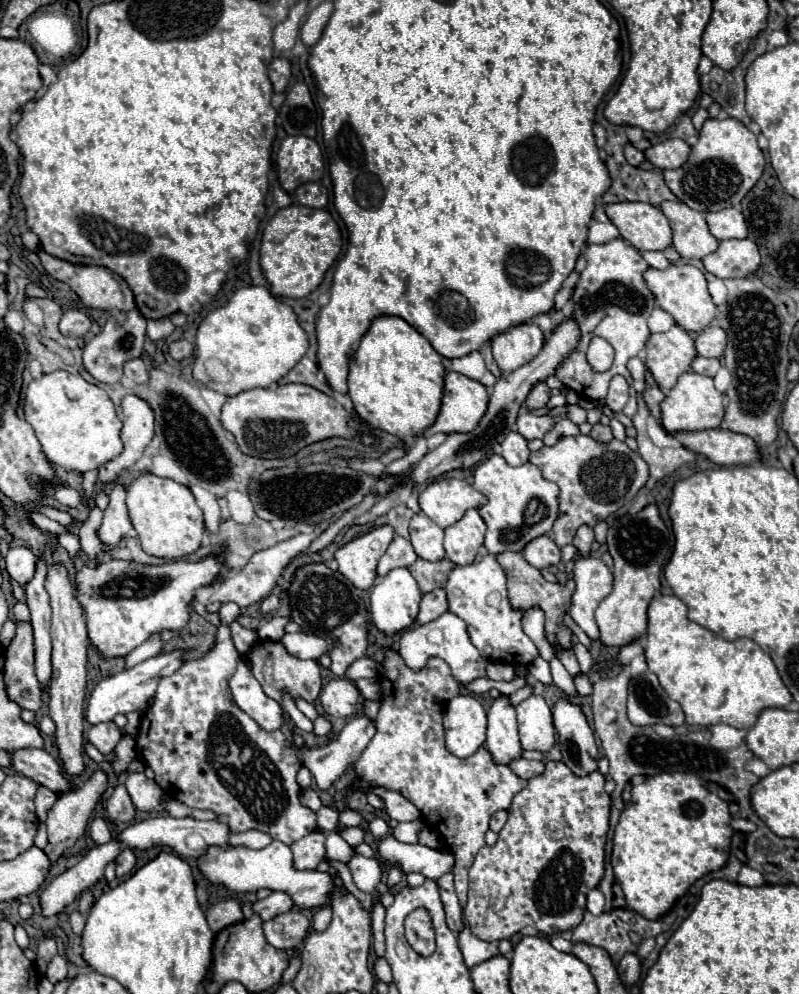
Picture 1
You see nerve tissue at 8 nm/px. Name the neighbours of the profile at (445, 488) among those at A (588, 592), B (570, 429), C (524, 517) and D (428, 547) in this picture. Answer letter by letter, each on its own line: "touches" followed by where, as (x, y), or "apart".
A: apart
B: apart
C: touches (481, 493)
D: touches (432, 520)

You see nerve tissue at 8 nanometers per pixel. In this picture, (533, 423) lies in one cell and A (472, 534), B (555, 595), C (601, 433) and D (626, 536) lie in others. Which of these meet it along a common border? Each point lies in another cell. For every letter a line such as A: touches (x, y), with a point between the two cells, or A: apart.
A: apart
B: apart
C: apart
D: apart

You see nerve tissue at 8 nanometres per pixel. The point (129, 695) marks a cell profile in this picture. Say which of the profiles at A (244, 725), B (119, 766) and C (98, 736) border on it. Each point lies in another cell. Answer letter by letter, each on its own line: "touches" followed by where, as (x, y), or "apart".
A: touches (157, 686)
B: apart
C: touches (100, 723)

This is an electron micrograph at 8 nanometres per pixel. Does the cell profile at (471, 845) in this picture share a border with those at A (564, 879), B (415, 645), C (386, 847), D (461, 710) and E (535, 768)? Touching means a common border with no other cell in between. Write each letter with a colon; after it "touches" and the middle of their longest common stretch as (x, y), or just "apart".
A: touches (468, 876)
B: touches (427, 665)
C: touches (454, 858)
D: touches (445, 736)
E: touches (516, 773)

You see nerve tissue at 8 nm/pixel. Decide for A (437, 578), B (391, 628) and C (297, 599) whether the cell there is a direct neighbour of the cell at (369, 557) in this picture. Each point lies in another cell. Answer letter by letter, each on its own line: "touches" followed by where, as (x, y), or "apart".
A: apart
B: touches (374, 583)
C: touches (349, 580)

